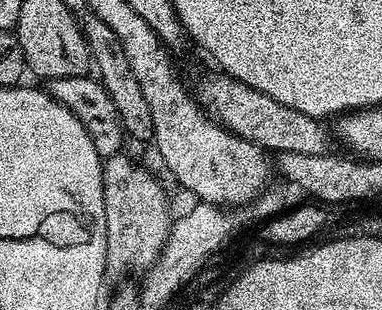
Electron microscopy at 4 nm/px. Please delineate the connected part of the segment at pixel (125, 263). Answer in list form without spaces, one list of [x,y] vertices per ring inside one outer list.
[[[127,155],[108,157],[102,163],[102,186],[104,187],[104,227],[106,228],[106,281],[119,283],[134,274],[150,269],[158,261],[166,240],[170,237],[170,213],[162,205],[138,205],[141,197],[158,197],[162,185],[146,169],[134,169],[134,161]]]

